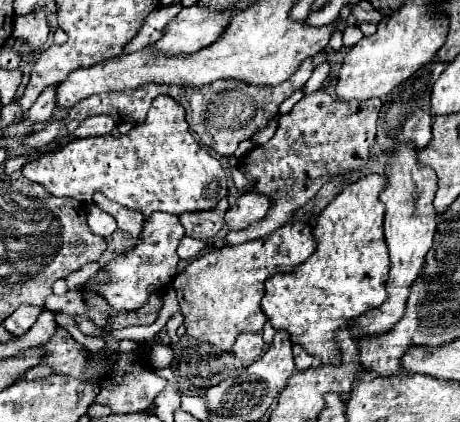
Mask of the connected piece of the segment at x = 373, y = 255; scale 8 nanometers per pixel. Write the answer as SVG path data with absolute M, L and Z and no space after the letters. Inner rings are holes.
M365 175L359 181L347 185L315 219L313 239L317 243L313 255L297 265L289 273L277 273L265 281L265 295L261 299L261 311L267 315L269 323L279 331L285 329L291 335L291 341L301 345L309 355L317 355L323 363L337 363L339 349L333 341L333 331L353 317L379 307L385 299L385 281L389 275L389 255L383 237L383 213L385 205L379 199L379 193L385 189L385 175Z

